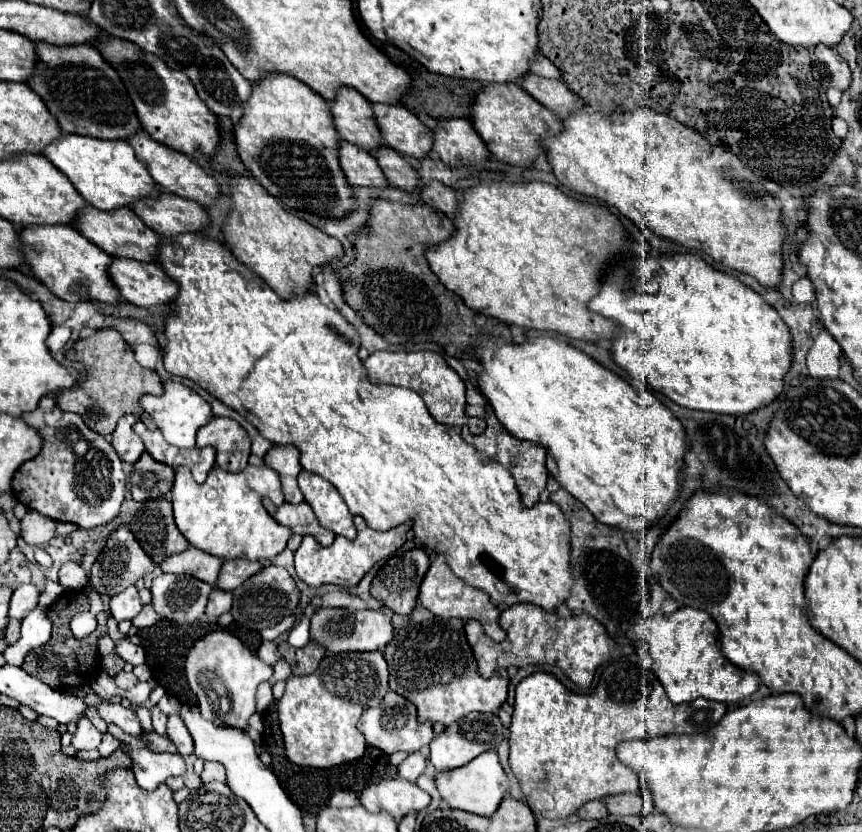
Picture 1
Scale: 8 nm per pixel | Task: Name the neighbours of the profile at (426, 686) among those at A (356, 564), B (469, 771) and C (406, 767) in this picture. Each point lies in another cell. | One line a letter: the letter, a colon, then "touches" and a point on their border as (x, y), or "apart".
A: apart
B: apart
C: apart

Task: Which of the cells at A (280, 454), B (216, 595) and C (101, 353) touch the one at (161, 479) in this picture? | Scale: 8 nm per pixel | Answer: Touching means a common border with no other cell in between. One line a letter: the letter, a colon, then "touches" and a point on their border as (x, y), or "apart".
A: apart
B: apart
C: apart

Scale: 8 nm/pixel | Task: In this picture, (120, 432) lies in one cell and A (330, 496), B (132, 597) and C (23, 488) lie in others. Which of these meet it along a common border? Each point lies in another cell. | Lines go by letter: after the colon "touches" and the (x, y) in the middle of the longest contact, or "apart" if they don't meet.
A: apart
B: apart
C: touches (116, 452)

